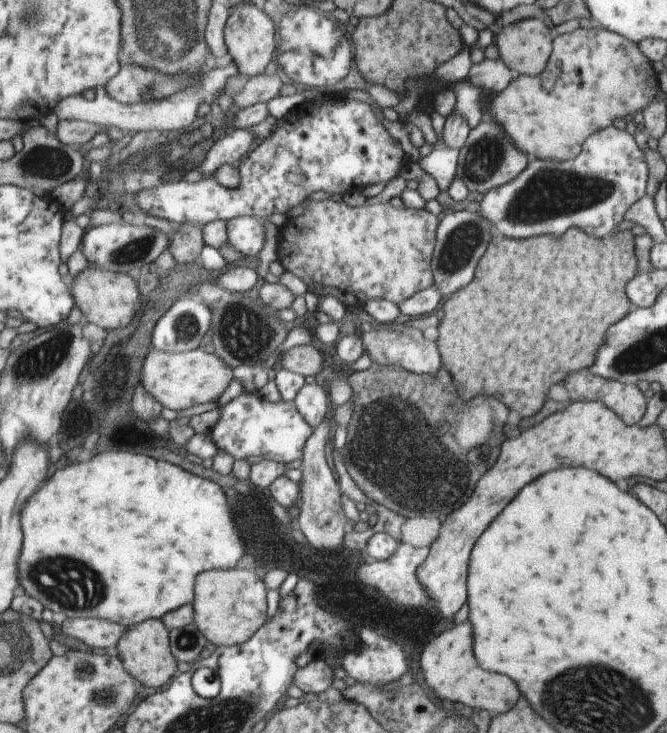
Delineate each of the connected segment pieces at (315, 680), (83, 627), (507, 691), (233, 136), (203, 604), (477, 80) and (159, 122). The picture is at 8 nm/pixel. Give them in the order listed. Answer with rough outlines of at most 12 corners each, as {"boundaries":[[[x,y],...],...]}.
{"boundaries":[[[323,660],[299,667],[293,684],[318,697],[334,682],[333,671]],[[66,619],[68,636],[113,650],[126,627],[111,620]],[[470,620],[420,656],[438,697],[492,716],[520,698],[508,676],[484,670]],[[229,129],[209,150],[199,170],[212,177],[238,164],[254,144],[248,129]],[[256,573],[196,576],[193,622],[217,647],[267,621]],[[500,58],[471,66],[466,78],[501,93],[516,74]],[[236,63],[202,73],[185,91],[126,104],[105,88],[69,96],[60,121],[116,126],[124,133],[190,127],[202,102],[214,101]]]}

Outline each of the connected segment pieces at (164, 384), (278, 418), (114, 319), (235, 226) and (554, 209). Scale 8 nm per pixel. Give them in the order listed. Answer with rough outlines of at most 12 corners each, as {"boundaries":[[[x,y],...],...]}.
{"boundaries":[[[151,348],[141,384],[163,408],[220,398],[234,379],[204,348]],[[241,393],[210,436],[236,460],[302,458],[312,431],[292,402]],[[88,267],[72,288],[86,322],[128,326],[140,292],[126,273]],[[256,216],[229,220],[227,240],[244,256],[264,244]],[[634,136],[530,159],[480,214],[508,238],[603,239],[646,195]]]}

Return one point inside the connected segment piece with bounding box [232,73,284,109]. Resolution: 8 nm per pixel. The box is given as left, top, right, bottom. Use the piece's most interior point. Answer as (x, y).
(259, 89)

